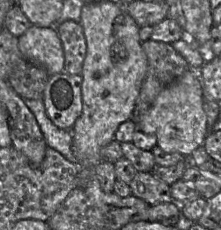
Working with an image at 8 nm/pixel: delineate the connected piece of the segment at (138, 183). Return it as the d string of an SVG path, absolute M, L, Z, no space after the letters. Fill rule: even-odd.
M138 171L129 183L132 194L149 205L172 202L170 185L160 180L152 172Z

